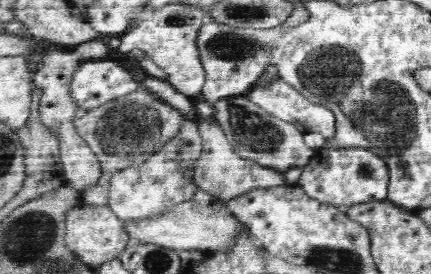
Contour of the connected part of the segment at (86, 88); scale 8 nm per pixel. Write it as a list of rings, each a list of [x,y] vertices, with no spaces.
[[[86,60],[71,79],[70,98],[81,113],[134,92],[139,85],[128,70],[112,60]]]

